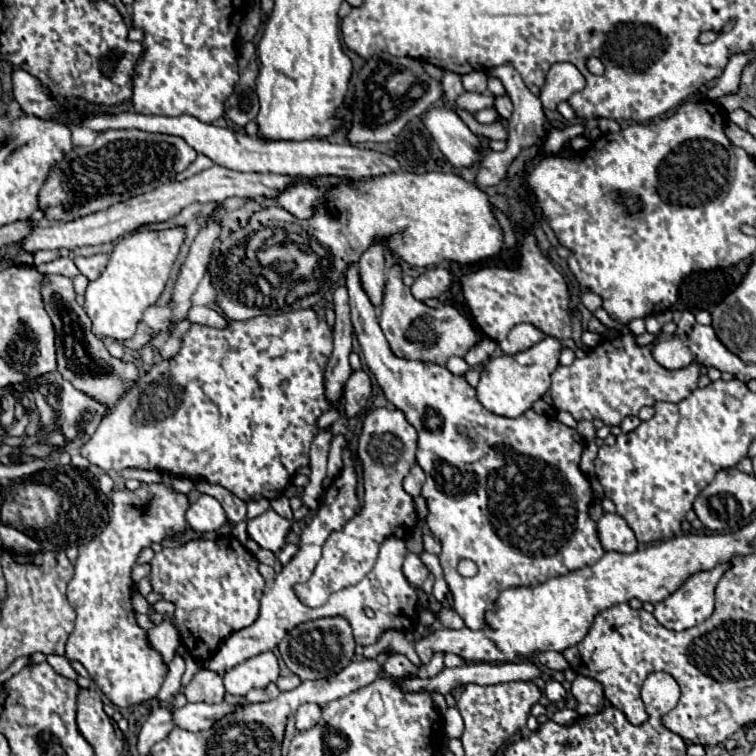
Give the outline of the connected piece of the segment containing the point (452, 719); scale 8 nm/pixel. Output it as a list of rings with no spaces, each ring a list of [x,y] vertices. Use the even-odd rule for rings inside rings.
[[[451,707],[451,709],[447,709],[447,713],[443,715],[443,721],[445,721],[445,733],[447,733],[447,737],[461,737],[463,735],[463,717],[461,717],[461,713],[455,709],[455,707]]]

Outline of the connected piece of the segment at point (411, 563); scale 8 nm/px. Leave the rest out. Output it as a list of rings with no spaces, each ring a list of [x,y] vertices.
[[[407,553],[407,555],[405,555],[405,563],[403,563],[403,573],[405,573],[407,581],[409,581],[413,587],[421,587],[423,581],[427,579],[427,575],[429,575],[429,569],[427,569],[425,563],[419,559],[419,555]]]

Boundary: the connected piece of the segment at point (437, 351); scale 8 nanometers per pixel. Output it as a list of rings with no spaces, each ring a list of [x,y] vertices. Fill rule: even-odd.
[[[393,265],[387,271],[387,285],[379,313],[379,325],[385,331],[385,337],[391,345],[391,351],[405,359],[419,359],[429,361],[435,365],[447,365],[447,359],[457,355],[465,357],[465,353],[479,343],[479,333],[475,331],[473,323],[455,307],[443,305],[439,309],[431,309],[425,303],[411,297],[411,290],[403,283],[401,265]],[[433,341],[433,343],[421,343]]]

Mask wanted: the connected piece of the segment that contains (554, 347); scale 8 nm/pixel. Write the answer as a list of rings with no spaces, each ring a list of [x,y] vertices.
[[[545,337],[543,341],[539,341],[535,347],[527,351],[489,359],[481,369],[481,379],[477,385],[479,403],[495,415],[503,415],[503,417],[523,415],[549,389],[551,385],[549,377],[551,377],[551,371],[555,371],[555,367],[559,365],[559,353],[561,353],[559,339]]]

